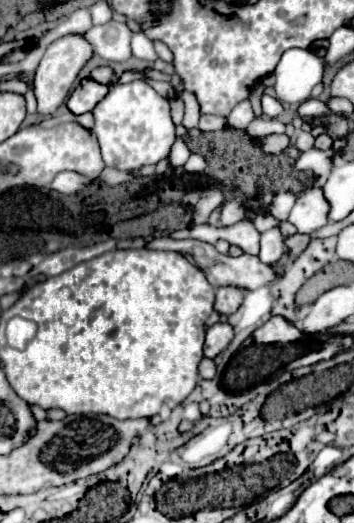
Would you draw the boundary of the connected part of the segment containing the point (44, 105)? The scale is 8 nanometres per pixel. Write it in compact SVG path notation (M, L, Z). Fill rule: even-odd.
M72 33L72 35L64 35L60 39L56 39L44 53L38 69L36 69L36 79L34 79L34 95L38 99L38 113L40 115L50 115L54 113L68 97L74 79L78 77L80 69L92 59L94 49L90 45L90 41L84 35Z

